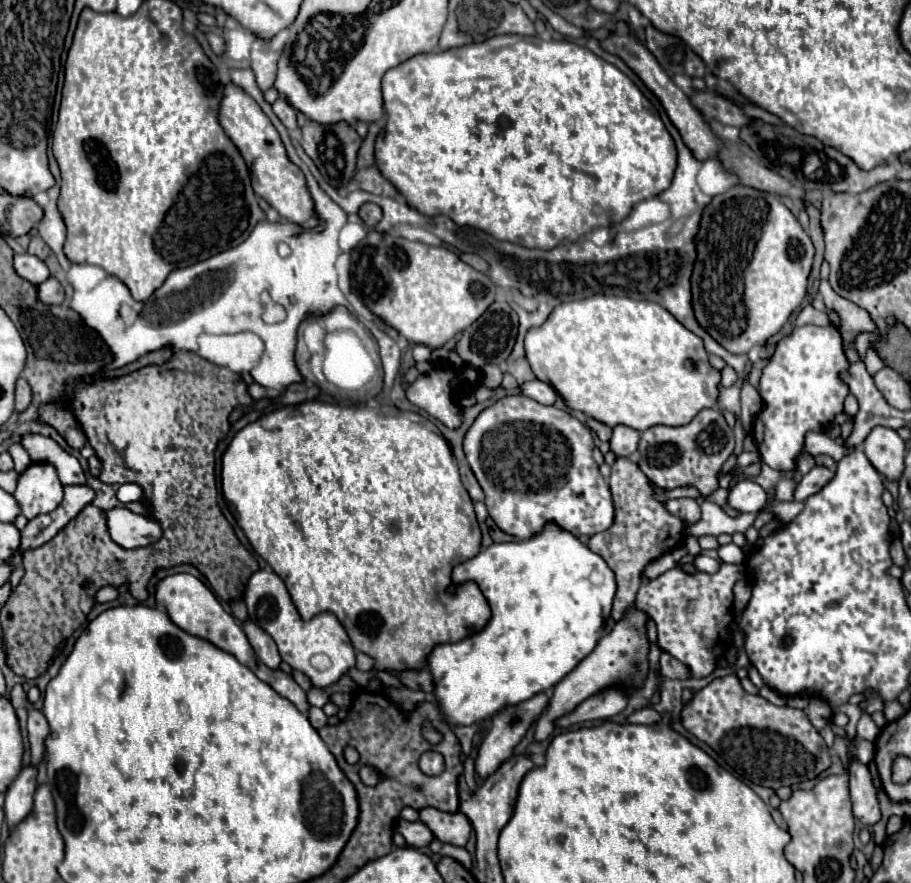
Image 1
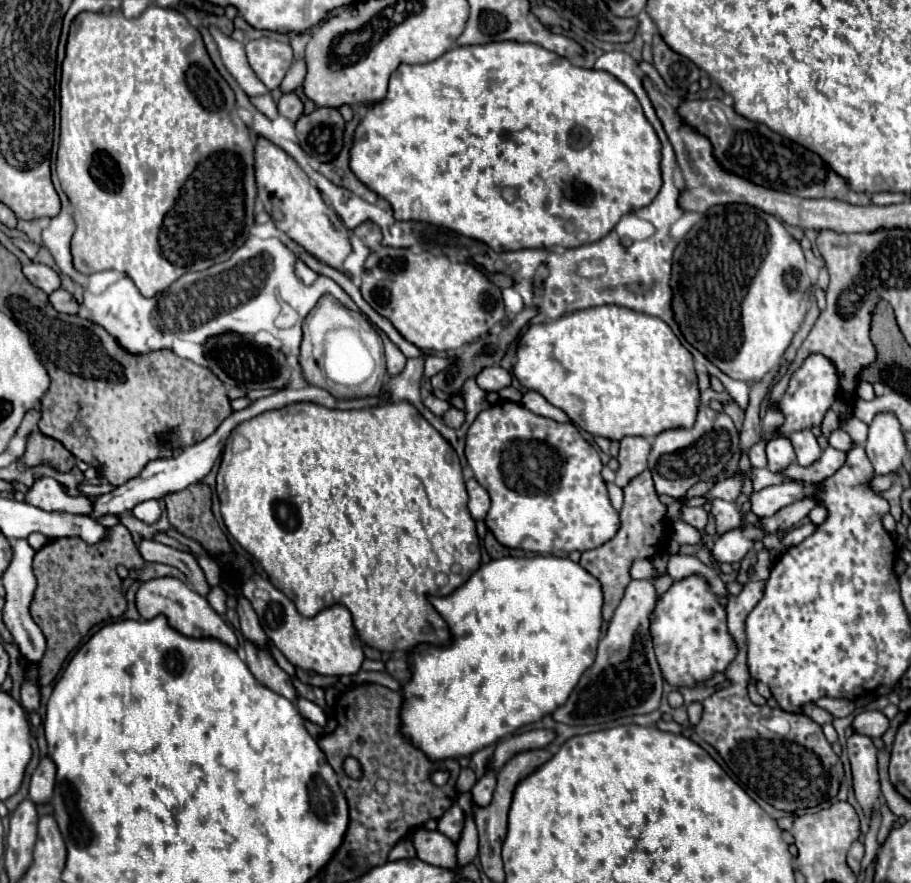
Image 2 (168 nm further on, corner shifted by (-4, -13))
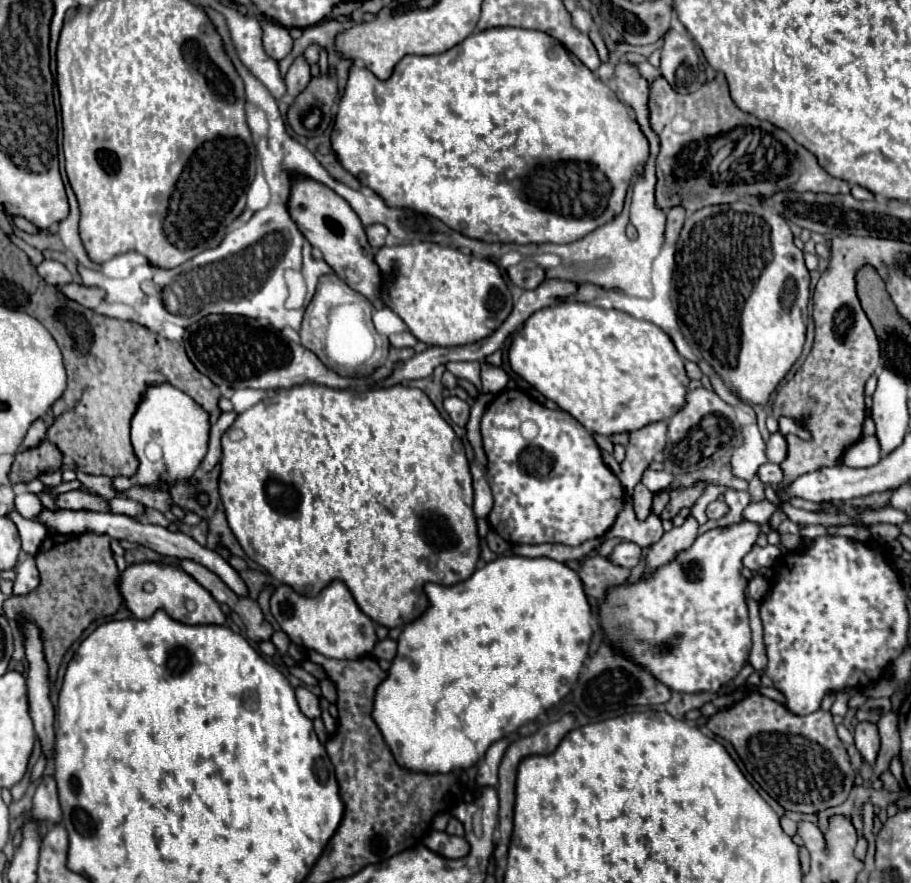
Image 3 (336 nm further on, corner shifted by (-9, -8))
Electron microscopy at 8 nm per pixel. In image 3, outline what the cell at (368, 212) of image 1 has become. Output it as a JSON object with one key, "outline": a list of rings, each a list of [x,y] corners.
{"outline":[[[371,224],[365,228],[367,232],[367,238],[369,238],[369,244],[373,248],[381,248],[385,244],[385,236],[389,234],[389,230],[383,226],[383,224]]]}

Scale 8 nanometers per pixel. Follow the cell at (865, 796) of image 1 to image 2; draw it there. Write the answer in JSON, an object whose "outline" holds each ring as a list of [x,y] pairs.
{"outline":[[[854,733],[848,739],[846,751],[848,751],[848,757],[850,757],[850,765],[852,765],[856,799],[862,805],[864,813],[870,817],[872,801],[878,801],[878,795],[880,795],[878,761],[876,761],[878,749],[874,747],[870,737]]]}

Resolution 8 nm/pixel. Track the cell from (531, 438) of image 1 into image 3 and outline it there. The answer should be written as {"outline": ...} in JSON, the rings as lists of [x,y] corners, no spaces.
{"outline":[[[503,390],[495,396],[481,418],[481,436],[483,450],[487,454],[487,482],[495,498],[487,520],[503,540],[511,544],[555,542],[565,546],[579,546],[585,540],[605,534],[613,526],[623,506],[623,486],[617,482],[617,476],[603,464],[593,436],[571,414],[563,410],[551,410],[531,400],[521,390]]]}

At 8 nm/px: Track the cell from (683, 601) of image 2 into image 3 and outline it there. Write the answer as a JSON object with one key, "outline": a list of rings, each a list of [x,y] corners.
{"outline":[[[743,520],[725,528],[713,528],[701,534],[695,544],[681,552],[671,564],[661,566],[649,580],[635,584],[623,584],[609,590],[605,602],[601,602],[601,620],[605,640],[631,658],[645,666],[657,680],[665,682],[675,692],[719,692],[729,680],[737,676],[749,658],[751,650],[751,628],[745,604],[747,580],[741,576],[741,560],[751,548],[759,534],[769,534],[771,524],[757,524]]]}

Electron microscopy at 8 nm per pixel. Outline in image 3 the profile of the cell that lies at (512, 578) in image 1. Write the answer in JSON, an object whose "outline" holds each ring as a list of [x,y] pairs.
{"outline":[[[501,556],[493,562],[487,562],[483,568],[475,570],[473,576],[465,582],[459,582],[455,586],[441,586],[441,584],[425,584],[425,592],[429,596],[429,610],[415,622],[407,624],[399,636],[399,648],[397,658],[393,660],[389,668],[387,680],[377,688],[373,718],[385,734],[385,742],[389,742],[389,748],[393,750],[393,756],[401,766],[413,766],[413,770],[425,770],[429,774],[435,772],[449,772],[457,768],[469,768],[475,762],[479,762],[487,748],[501,740],[503,734],[513,734],[519,726],[527,724],[527,720],[535,720],[539,714],[547,712],[551,706],[559,704],[573,688],[573,684],[579,678],[579,672],[583,668],[583,662],[589,654],[589,642],[593,636],[591,628],[591,606],[583,588],[583,582],[579,574],[569,568],[563,562],[551,560],[551,558],[525,558],[525,556]]]}

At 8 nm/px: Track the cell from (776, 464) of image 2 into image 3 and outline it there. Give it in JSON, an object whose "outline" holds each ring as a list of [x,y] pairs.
{"outline":[[[781,432],[771,434],[771,438],[767,440],[765,456],[767,456],[769,462],[775,462],[775,464],[781,464],[785,460],[785,456],[787,456],[787,442],[785,442],[785,436],[781,436]]]}

